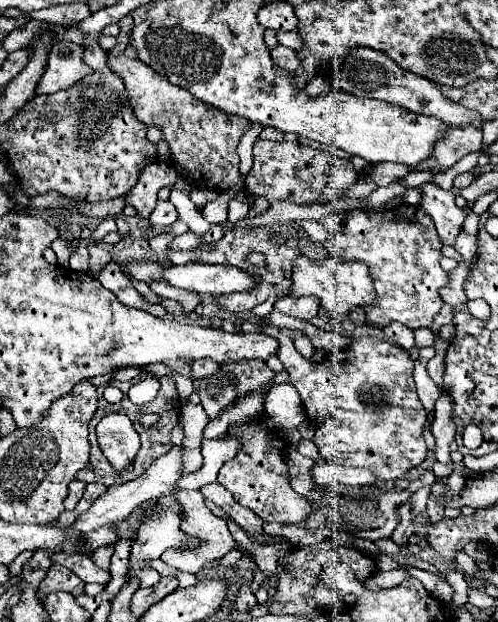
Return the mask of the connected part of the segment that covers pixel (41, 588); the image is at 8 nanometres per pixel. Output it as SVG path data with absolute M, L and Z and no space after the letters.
M53 564L45 579L37 588L37 598L40 603L51 591L69 591L71 595L83 595L85 583L75 573L59 564Z

